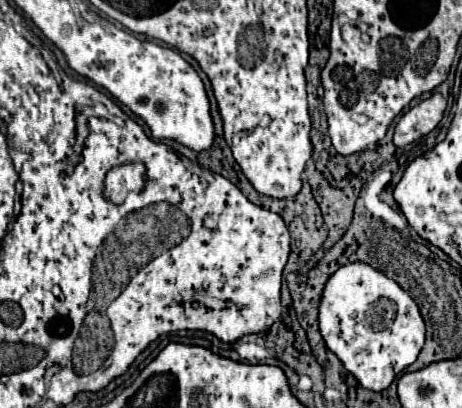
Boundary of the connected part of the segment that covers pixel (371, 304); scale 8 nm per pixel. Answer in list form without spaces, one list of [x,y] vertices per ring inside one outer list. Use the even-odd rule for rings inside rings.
[[[359,261],[329,277],[319,305],[319,329],[345,369],[371,391],[387,389],[417,359],[425,341],[425,323],[415,301],[393,279]]]

